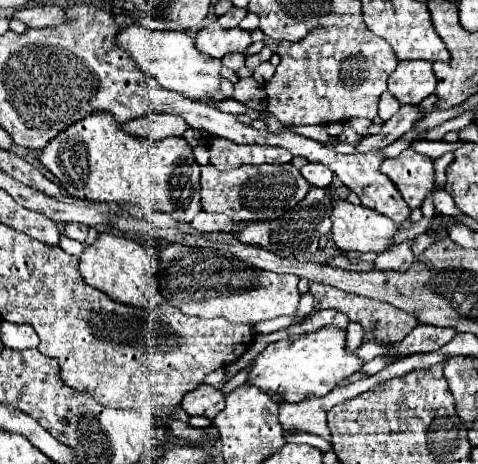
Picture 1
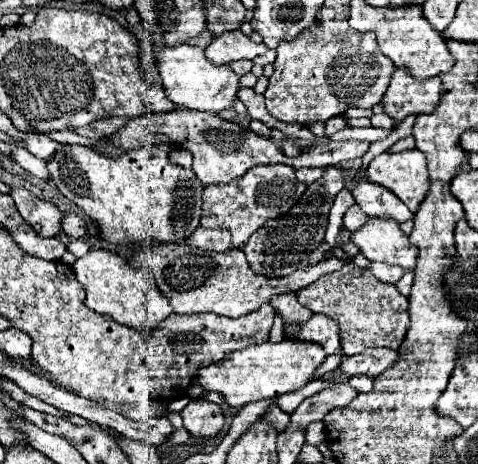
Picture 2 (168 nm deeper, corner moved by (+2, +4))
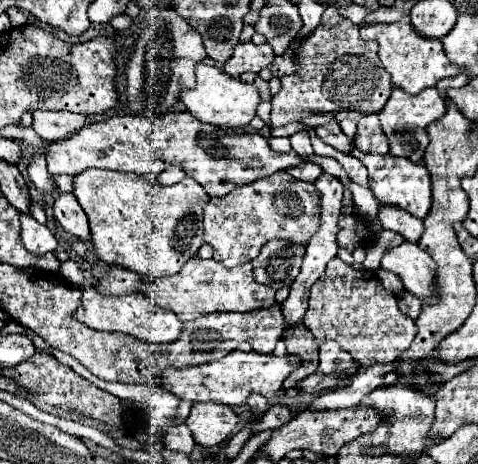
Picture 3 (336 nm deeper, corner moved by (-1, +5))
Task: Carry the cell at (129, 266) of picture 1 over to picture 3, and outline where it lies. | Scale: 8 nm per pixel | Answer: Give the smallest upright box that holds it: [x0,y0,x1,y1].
[74,285,182,343]

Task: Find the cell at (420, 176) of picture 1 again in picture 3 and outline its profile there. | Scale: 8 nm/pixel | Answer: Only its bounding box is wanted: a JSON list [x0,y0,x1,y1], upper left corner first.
[351,146,432,219]

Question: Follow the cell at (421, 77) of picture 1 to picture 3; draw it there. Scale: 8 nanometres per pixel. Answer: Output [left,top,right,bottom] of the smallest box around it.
[378,89,446,163]

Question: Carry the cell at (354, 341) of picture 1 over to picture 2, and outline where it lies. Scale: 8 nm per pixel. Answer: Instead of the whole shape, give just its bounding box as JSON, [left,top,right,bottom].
[317,352,343,378]

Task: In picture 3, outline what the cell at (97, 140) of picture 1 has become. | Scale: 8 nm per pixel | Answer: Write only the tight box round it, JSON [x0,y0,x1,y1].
[74,169,210,277]

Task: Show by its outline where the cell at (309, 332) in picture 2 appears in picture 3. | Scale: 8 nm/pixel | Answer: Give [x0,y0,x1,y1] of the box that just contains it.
[318,341,360,377]

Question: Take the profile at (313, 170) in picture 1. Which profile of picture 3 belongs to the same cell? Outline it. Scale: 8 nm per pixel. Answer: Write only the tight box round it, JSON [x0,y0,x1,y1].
[288,163,322,183]

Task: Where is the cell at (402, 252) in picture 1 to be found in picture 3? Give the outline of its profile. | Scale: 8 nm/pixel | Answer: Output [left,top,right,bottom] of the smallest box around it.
[376,269,404,295]

